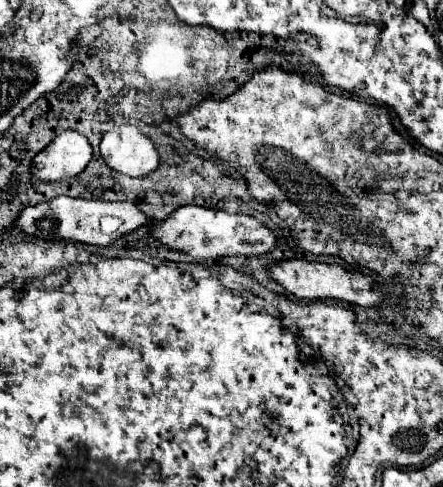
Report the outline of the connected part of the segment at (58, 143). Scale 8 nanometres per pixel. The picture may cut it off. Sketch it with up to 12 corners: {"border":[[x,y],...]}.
{"border":[[62,132],[32,162],[46,182],[80,174],[92,146]]}

